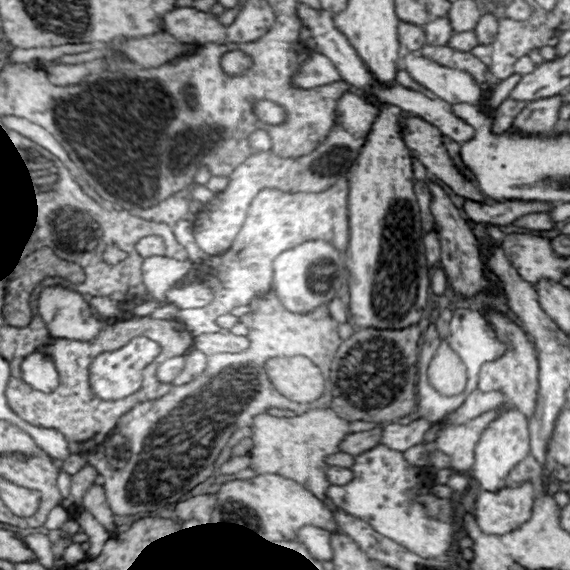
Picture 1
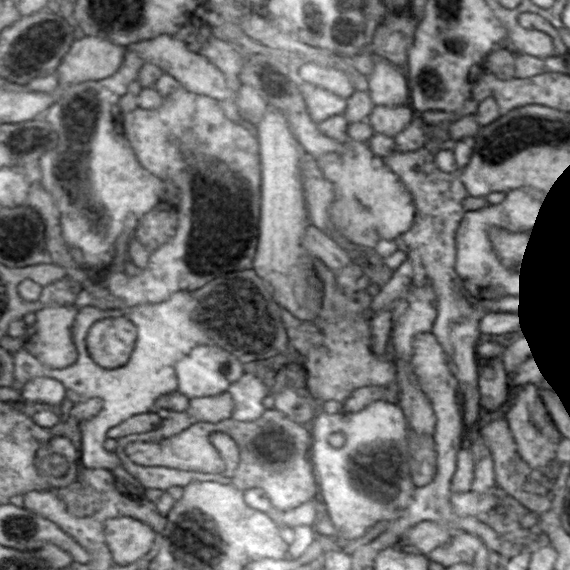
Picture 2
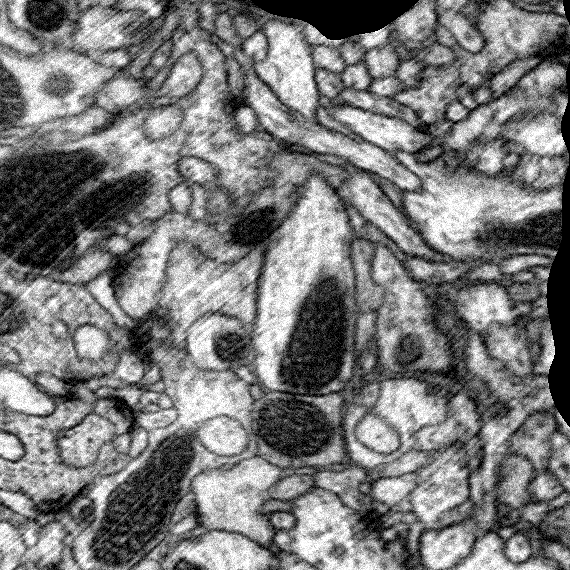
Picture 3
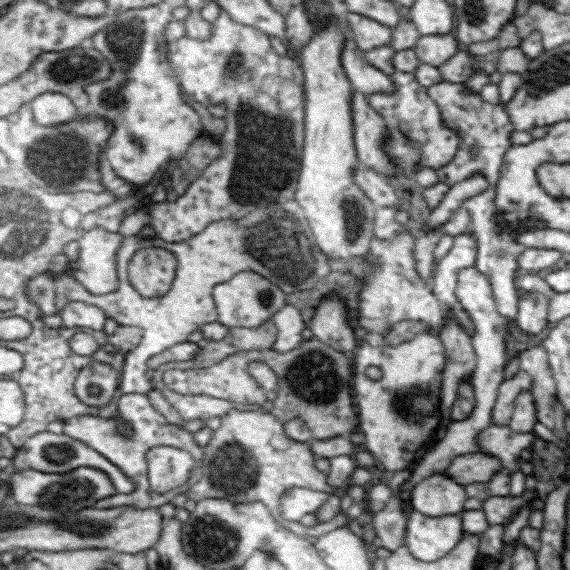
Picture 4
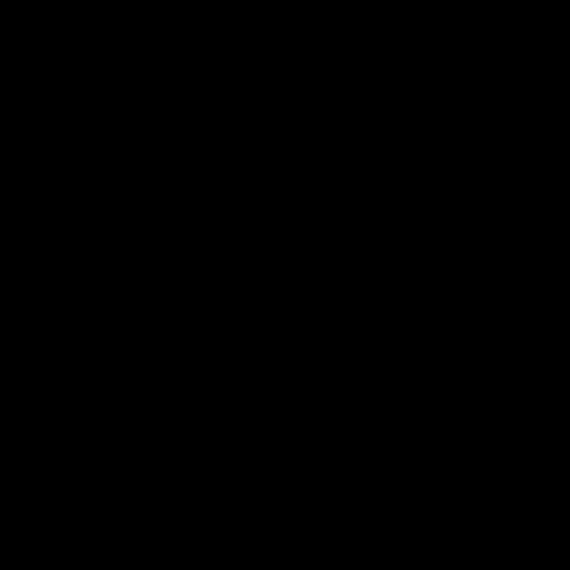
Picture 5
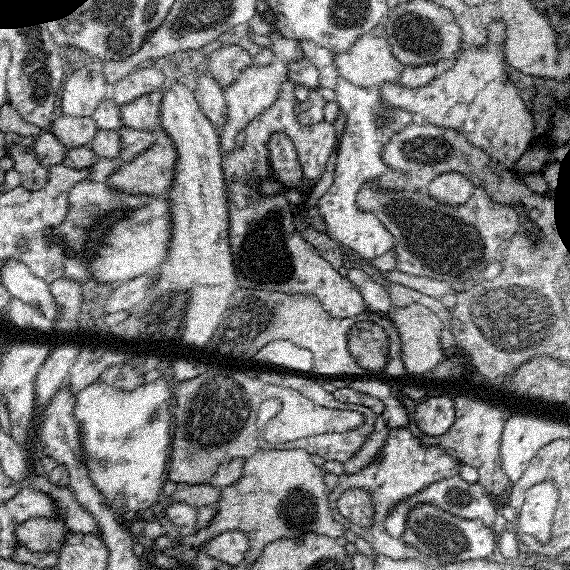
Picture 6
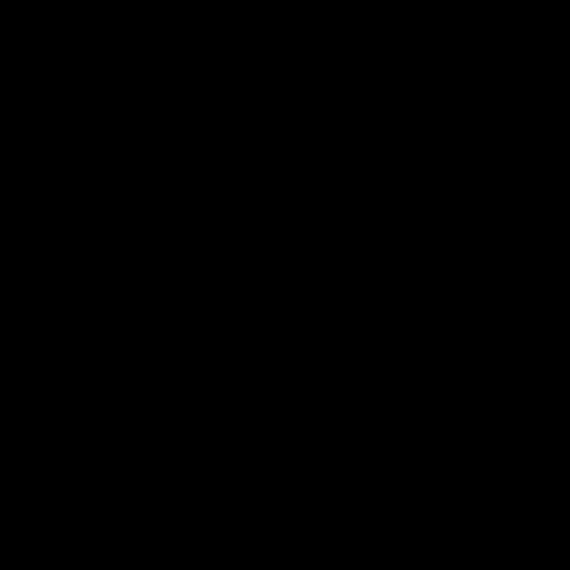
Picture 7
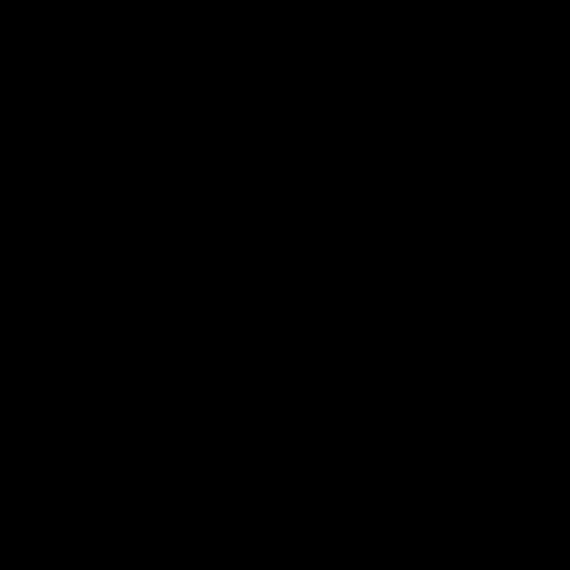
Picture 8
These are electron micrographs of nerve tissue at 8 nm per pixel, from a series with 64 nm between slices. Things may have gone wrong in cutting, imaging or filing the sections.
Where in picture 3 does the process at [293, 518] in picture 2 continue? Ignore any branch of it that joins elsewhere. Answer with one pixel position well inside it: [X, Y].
[290, 485]

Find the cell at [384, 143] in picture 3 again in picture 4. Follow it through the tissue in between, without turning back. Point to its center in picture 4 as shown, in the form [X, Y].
[364, 79]

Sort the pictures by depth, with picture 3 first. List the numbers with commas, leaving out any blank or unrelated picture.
3, 1, 6, 4, 2

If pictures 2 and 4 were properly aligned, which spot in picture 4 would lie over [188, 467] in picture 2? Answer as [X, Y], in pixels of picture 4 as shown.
[227, 397]

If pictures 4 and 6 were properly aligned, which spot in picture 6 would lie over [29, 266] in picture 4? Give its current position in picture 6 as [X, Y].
[494, 359]

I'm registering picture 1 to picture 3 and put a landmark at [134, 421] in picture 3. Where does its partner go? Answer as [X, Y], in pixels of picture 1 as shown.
[192, 343]

